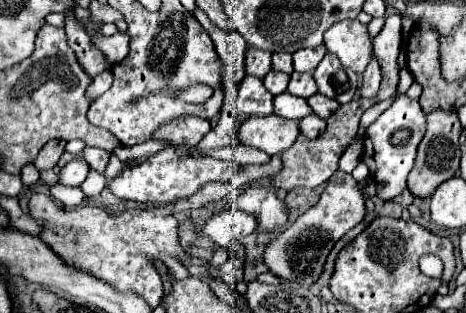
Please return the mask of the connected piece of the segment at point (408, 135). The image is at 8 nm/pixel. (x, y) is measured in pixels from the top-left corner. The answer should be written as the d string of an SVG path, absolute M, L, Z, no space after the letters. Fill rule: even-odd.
M400 96L368 126L362 160L368 164L372 178L376 182L384 182L382 190L376 192L380 200L392 200L406 188L406 178L414 166L416 150L424 132L426 132L426 116L418 100L412 100L408 96Z

